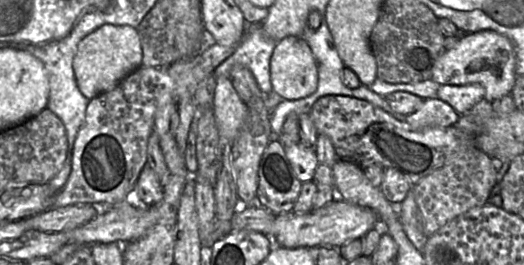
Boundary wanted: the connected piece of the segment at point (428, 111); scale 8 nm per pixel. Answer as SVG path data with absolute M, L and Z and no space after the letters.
M427 98L417 111L407 116L406 123L414 130L421 130L454 125L459 117L459 113L447 102L439 98Z

